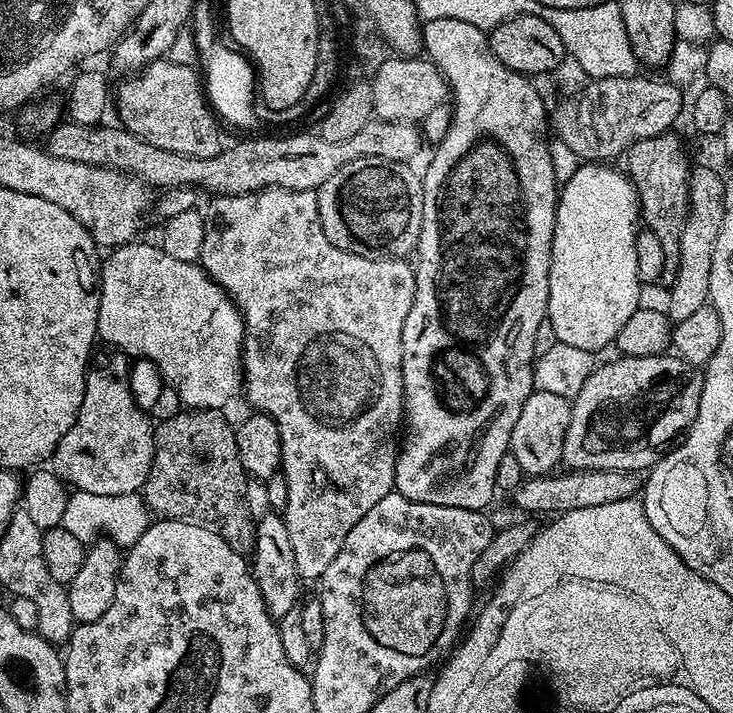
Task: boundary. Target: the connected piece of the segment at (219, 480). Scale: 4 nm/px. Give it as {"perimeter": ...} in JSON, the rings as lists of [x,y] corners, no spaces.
{"perimeter":[[[194,408],[182,410],[169,420],[159,421],[154,428],[154,462],[150,466],[150,474],[144,483],[142,495],[149,513],[165,520],[200,524],[218,533],[235,552],[248,554],[256,544],[256,520],[252,518],[247,498],[244,496],[246,473],[238,458],[236,429],[233,421],[228,421],[224,414],[219,408]]]}

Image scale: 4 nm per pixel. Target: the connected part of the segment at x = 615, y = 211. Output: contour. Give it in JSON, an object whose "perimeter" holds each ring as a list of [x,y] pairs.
{"perimeter":[[[584,162],[569,180],[563,181],[556,198],[556,221],[552,239],[547,327],[559,343],[578,346],[578,350],[593,354],[615,341],[618,330],[622,330],[622,325],[630,319],[630,314],[634,314],[634,310],[642,304],[636,249],[636,233],[642,220],[640,201],[636,198],[636,187],[627,175],[619,167],[610,167],[614,166],[604,162]]]}

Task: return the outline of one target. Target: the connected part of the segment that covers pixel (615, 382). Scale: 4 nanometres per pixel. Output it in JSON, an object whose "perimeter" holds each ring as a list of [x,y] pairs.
{"perimeter":[[[675,354],[650,358],[620,356],[615,359],[609,364],[601,363],[595,368],[590,378],[586,378],[582,390],[578,390],[578,394],[571,397],[570,426],[566,426],[566,438],[561,456],[565,469],[643,473],[664,459],[677,437],[687,433],[692,427],[694,418],[698,414],[698,402],[702,398],[704,385],[704,373],[699,367],[693,366]]]}

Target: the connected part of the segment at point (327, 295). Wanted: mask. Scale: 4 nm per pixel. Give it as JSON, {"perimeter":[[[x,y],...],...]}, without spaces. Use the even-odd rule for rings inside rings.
{"perimeter":[[[263,188],[257,192],[247,192],[246,194],[234,194],[233,196],[216,196],[206,207],[204,212],[204,225],[206,226],[206,235],[202,237],[202,254],[199,258],[199,265],[204,269],[206,275],[222,289],[226,295],[231,296],[236,303],[236,308],[242,313],[244,318],[244,354],[242,357],[242,396],[248,399],[253,409],[263,410],[274,418],[274,422],[278,426],[278,434],[282,438],[282,473],[286,478],[286,489],[289,491],[289,498],[286,499],[286,508],[282,513],[286,522],[286,530],[290,530],[290,547],[294,550],[294,563],[298,565],[298,574],[301,581],[312,582],[319,581],[322,574],[326,574],[330,562],[334,562],[334,558],[338,554],[338,550],[342,550],[342,542],[346,542],[346,534],[350,534],[350,530],[354,530],[354,526],[358,526],[358,522],[362,522],[362,518],[366,518],[366,514],[374,506],[378,506],[378,502],[382,502],[382,498],[386,498],[386,494],[390,494],[396,487],[396,457],[398,455],[398,437],[402,432],[402,417],[404,416],[404,379],[402,378],[402,326],[406,326],[406,314],[410,314],[410,306],[414,302],[414,294],[416,293],[416,270],[415,267],[407,259],[404,258],[377,258],[375,256],[359,256],[358,254],[350,254],[346,250],[338,250],[338,246],[334,246],[330,242],[330,238],[326,238],[326,230],[322,230],[322,222],[320,221],[320,211],[318,210],[318,202],[316,201],[317,193],[315,191],[307,192],[306,190],[290,190],[289,188]],[[315,400],[368,400],[364,404],[364,409],[353,418],[349,424],[344,424],[339,428],[336,424],[327,424],[324,420],[316,417],[316,412],[311,408],[311,404]]]}

